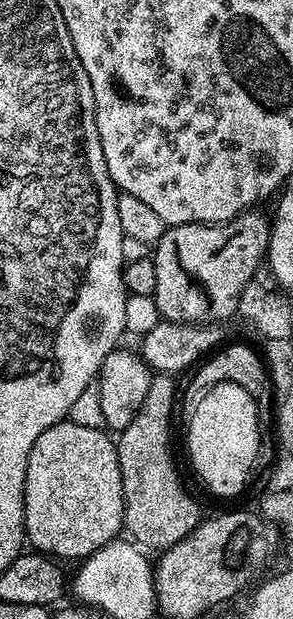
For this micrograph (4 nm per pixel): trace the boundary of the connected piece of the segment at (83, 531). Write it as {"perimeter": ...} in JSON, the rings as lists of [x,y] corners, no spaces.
{"perimeter":[[[71,421],[55,423],[50,429],[46,429],[46,433],[42,433],[42,437],[38,437],[38,441],[34,441],[34,449],[30,449],[30,457],[26,461],[26,481],[24,482],[24,533],[29,544],[33,543],[35,550],[41,555],[55,557],[57,560],[65,561],[64,559],[76,559],[75,561],[83,561],[88,556],[93,555],[98,549],[102,549],[102,545],[112,542],[121,534],[124,526],[124,494],[122,493],[122,469],[118,465],[118,453],[113,436],[104,429],[86,429],[86,425],[74,425]]]}

